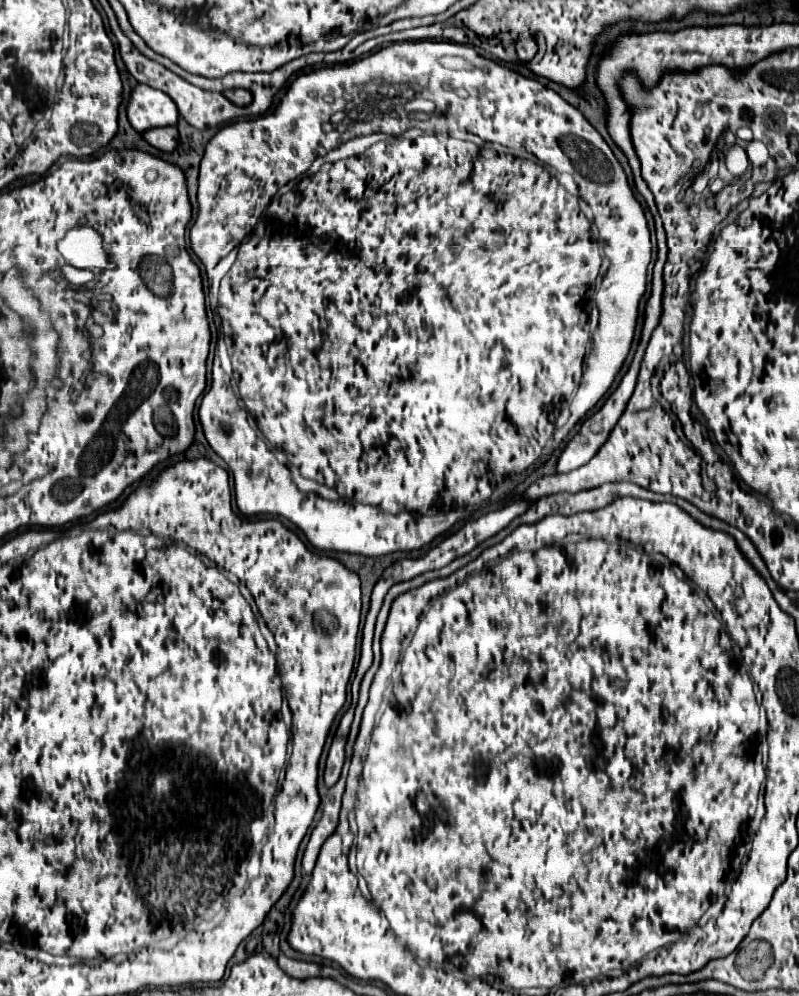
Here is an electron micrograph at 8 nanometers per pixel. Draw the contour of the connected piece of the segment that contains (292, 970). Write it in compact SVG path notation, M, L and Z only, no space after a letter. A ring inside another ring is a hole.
M284 954L278 956L278 966L290 976L290 978L296 978L296 980L310 980L310 978L322 978L322 968L318 964L312 964L312 962L302 962L302 960L292 960L292 958L286 958Z

